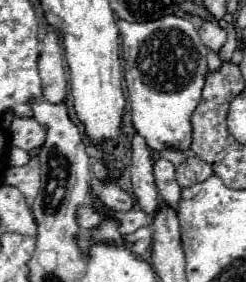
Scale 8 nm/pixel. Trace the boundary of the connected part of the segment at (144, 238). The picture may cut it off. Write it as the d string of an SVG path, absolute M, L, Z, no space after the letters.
M145 226L145 228L139 228L137 232L129 234L127 236L127 242L131 244L131 250L137 254L137 256L143 256L147 252L147 248L151 246L151 228Z

